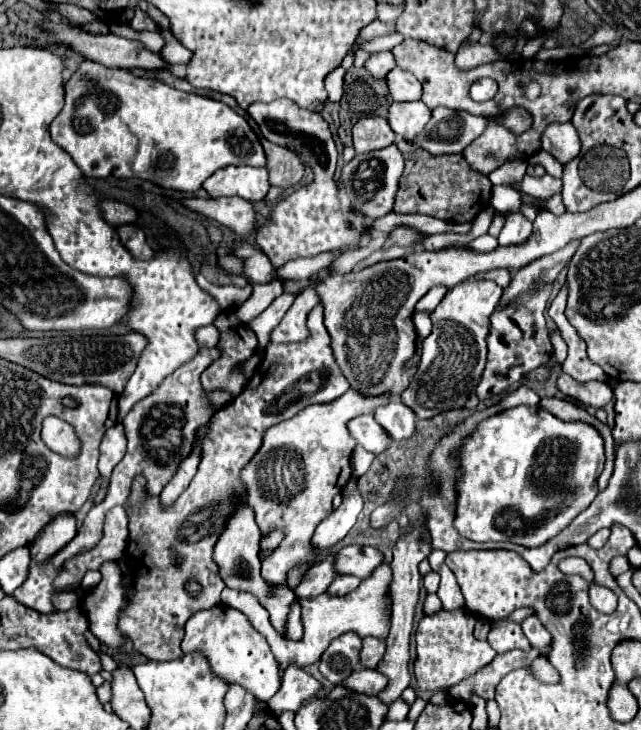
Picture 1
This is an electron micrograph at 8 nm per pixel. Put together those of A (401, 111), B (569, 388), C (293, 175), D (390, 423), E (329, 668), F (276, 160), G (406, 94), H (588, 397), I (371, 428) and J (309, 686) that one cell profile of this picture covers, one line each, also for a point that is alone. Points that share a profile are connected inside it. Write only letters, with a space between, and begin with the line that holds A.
A
B H
C F
D
E
G
I
J

